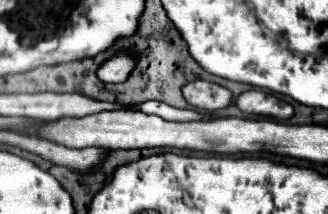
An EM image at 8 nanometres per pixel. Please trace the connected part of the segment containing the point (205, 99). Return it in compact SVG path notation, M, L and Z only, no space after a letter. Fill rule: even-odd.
M195 80L195 82L185 84L183 96L193 108L199 108L205 112L217 112L235 102L233 94L227 88L207 82L207 80Z

